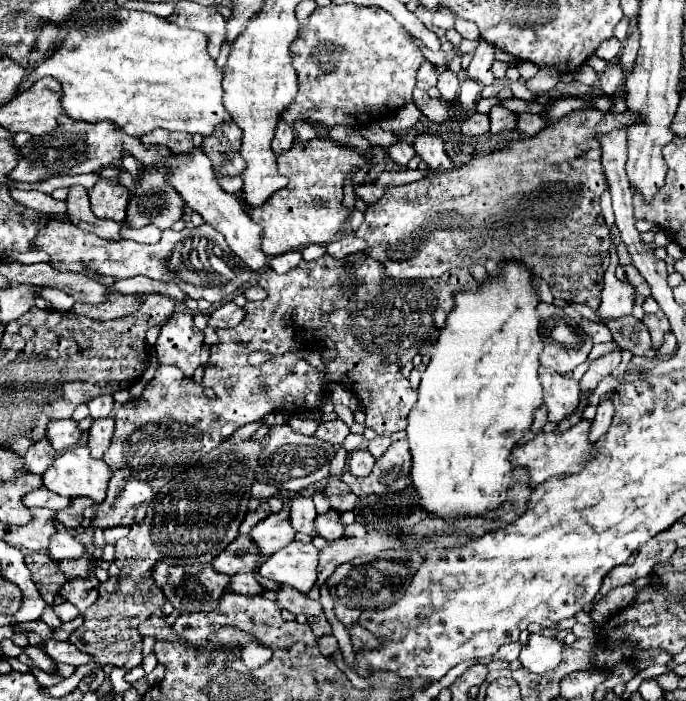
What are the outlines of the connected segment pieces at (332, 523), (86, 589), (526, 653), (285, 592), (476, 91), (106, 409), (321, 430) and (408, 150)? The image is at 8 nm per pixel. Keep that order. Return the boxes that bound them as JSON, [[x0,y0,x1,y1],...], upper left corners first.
[[316,508,344,542],[60,574,98,612],[520,634,562,674],[278,586,322,616],[458,78,482,116],[88,394,114,418],[314,419,350,446],[388,140,414,166]]

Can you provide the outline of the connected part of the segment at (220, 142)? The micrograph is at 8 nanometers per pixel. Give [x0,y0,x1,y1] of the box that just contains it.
[202,122,244,174]

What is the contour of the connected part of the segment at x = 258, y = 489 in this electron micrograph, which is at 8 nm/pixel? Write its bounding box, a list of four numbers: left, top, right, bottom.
[251,483,278,502]

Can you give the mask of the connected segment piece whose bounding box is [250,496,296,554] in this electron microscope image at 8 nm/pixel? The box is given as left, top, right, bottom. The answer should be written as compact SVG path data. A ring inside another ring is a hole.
M288 496L282 498L282 510L280 514L270 514L268 518L264 518L262 522L258 522L250 536L254 540L254 544L264 552L264 554L274 554L276 550L284 548L286 544L290 544L296 536L292 524L290 524L290 514L288 514L288 502L296 498L296 496Z

